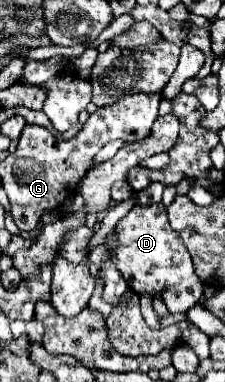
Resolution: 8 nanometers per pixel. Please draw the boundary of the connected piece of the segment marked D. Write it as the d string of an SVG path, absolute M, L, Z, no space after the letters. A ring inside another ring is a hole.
M162 205L132 207L130 213L118 221L118 251L112 255L116 269L136 293L160 293L170 313L186 313L202 301L202 281L192 271L192 259L176 231L168 223Z

